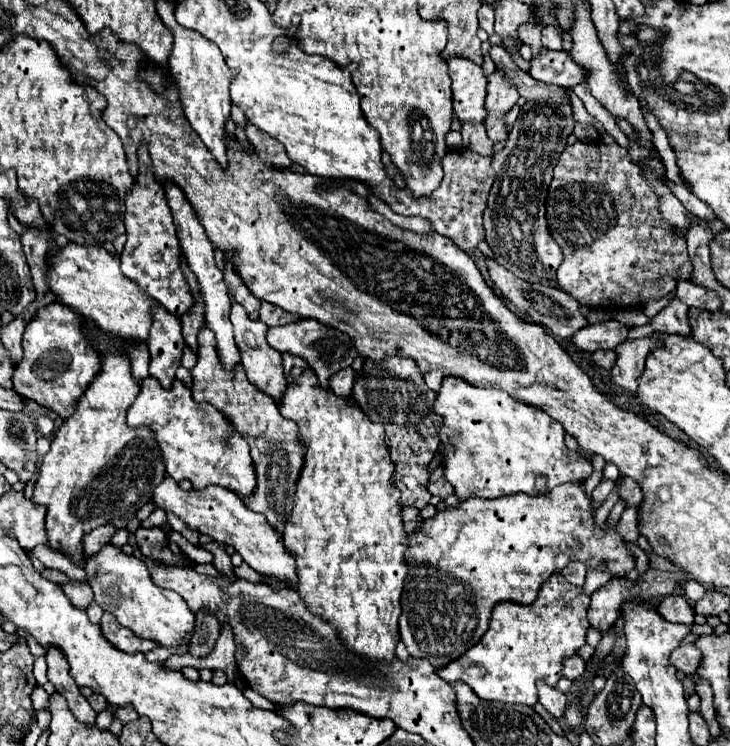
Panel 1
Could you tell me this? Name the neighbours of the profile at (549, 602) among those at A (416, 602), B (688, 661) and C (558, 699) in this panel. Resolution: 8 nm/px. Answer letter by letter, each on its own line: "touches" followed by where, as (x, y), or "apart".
A: touches (492, 612)
B: apart
C: touches (545, 682)

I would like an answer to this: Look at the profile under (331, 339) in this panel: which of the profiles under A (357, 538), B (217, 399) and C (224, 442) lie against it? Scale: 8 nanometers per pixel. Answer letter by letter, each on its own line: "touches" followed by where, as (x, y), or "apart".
A: touches (316, 376)
B: apart
C: apart

